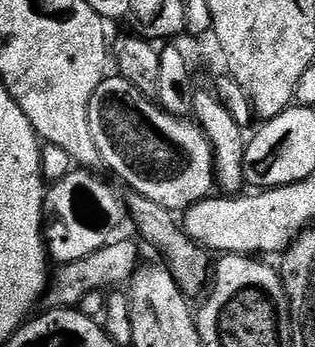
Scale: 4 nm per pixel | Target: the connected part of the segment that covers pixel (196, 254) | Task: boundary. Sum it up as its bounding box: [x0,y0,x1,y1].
[124,192,212,298]

